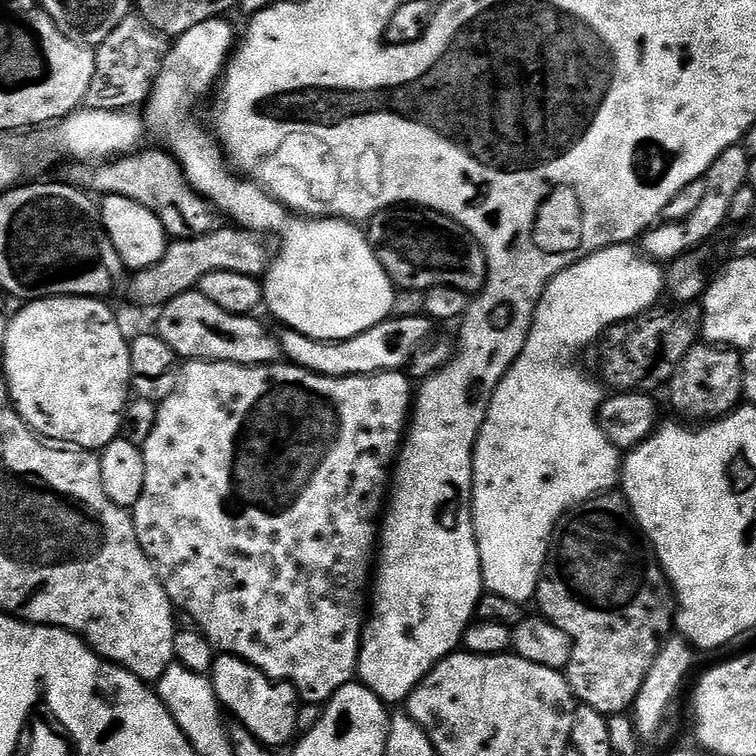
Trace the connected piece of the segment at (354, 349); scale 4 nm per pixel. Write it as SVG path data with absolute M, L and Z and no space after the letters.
M415 314L412 316L392 316L378 322L378 326L370 326L370 330L345 340L315 340L301 332L295 332L293 328L284 328L281 331L282 334L279 333L278 343L283 359L287 363L294 364L297 368L304 368L319 376L346 378L347 376L373 376L379 372L399 372L407 369L411 365L412 355L418 350L418 346L422 346L422 342L433 335L433 332L433 321L423 314Z

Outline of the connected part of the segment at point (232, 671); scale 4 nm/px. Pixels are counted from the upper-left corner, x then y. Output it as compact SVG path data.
M227 654L217 655L210 679L216 691L215 699L219 703L221 700L236 715L233 717L246 726L254 738L258 738L260 744L279 750L283 744L293 743L302 709L302 701L294 684L289 684L287 680L272 680L265 672L247 664L242 658Z

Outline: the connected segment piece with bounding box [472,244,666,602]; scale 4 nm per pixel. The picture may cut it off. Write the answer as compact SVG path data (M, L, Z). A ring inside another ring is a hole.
M615 244L609 248L598 250L586 258L582 258L574 266L559 272L556 277L544 287L542 298L536 304L536 313L532 316L532 328L528 331L526 346L522 354L512 364L512 369L504 376L502 390L492 395L492 401L488 407L488 413L484 419L482 430L476 439L476 453L472 456L472 525L476 531L476 545L480 555L480 572L484 576L484 587L493 596L506 596L509 600L525 602L532 600L536 594L536 587L540 585L540 575L544 572L544 562L548 559L548 546L552 539L552 532L566 513L580 505L592 500L595 496L608 494L620 483L620 469L622 467L621 449L614 447L606 438L606 434L600 429L600 406L606 399L605 389L599 379L587 376L576 365L575 356L583 348L588 348L597 343L608 329L623 320L633 320L647 312L649 308L657 307L656 300L666 288L666 276L661 265L655 260L649 260L641 254L632 244Z

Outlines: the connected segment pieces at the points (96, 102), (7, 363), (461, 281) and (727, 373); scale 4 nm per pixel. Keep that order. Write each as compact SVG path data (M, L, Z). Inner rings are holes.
M129 14L95 49L93 82L86 92L83 107L87 111L122 112L135 109L135 104L143 105L162 70L169 47L169 37L155 32L139 14Z
M48 296L45 300L29 300L23 305L24 308L15 317L8 321L8 333L6 334L6 350L2 353L4 368L2 375L8 383L8 399L11 407L28 423L29 428L37 436L48 442L55 442L60 446L71 446L85 450L103 450L110 441L120 436L120 423L124 417L124 408L130 399L130 343L129 337L124 337L116 316L107 308L103 299L94 296Z
M393 206L367 221L366 235L368 245L397 289L425 293L430 288L448 286L469 294L478 294L488 281L488 263L479 244L459 224L441 212L429 212L419 206Z
M698 342L682 358L666 385L668 400L680 417L688 422L711 422L729 416L741 407L742 386L741 353L735 348L725 348L707 342Z

